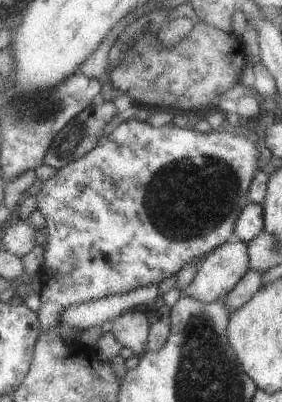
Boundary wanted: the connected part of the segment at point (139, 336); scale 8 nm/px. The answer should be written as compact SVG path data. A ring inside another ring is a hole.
M132 309L121 313L113 319L110 333L118 339L122 347L127 347L134 355L142 355L151 328L146 315L140 309Z

